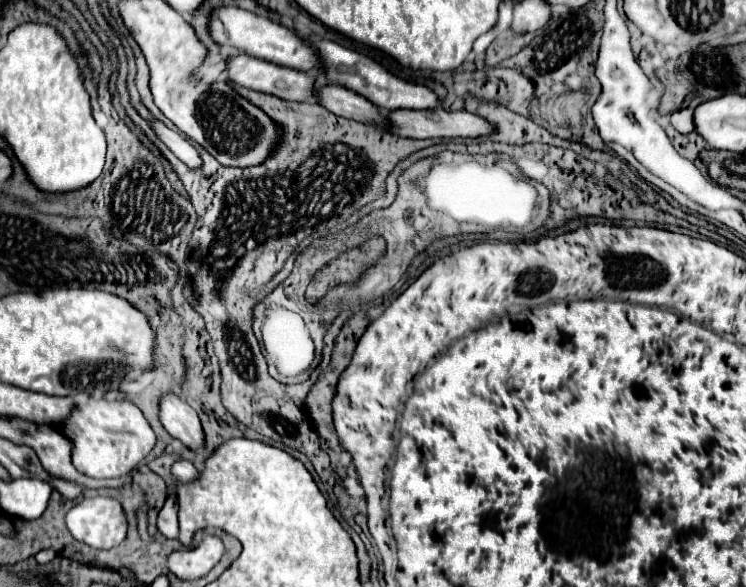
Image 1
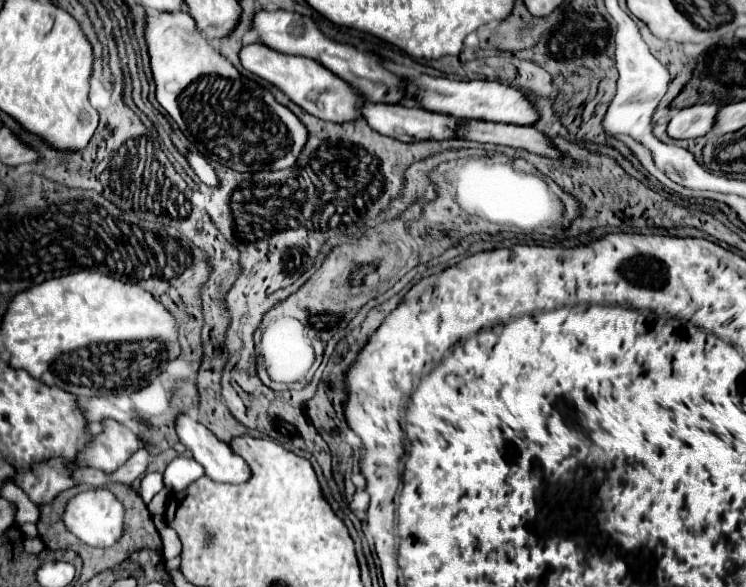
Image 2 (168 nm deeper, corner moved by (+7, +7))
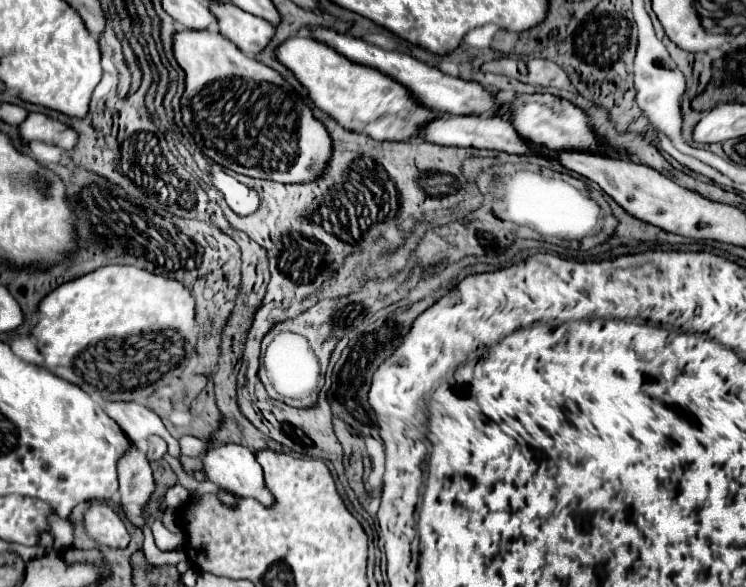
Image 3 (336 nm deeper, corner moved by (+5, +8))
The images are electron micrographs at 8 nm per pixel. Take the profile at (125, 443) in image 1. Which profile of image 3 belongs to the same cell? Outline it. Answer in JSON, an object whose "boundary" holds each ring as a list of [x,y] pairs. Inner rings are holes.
{"boundary":[[[132,446],[130,454],[122,458],[118,472],[120,472],[120,496],[122,496],[120,502],[124,506],[136,504],[138,508],[144,510],[156,486],[146,456],[136,446]]]}

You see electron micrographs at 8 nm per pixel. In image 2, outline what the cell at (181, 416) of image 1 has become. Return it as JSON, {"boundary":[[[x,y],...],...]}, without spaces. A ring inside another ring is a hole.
{"boundary":[[[190,415],[176,417],[178,441],[192,451],[192,457],[204,467],[206,475],[220,483],[244,483],[250,475],[244,459],[234,455],[226,443],[220,443],[202,423]]]}

